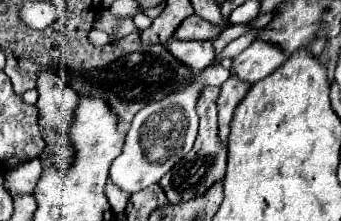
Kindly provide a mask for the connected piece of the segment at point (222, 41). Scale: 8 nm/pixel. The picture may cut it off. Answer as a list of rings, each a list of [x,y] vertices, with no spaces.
[[[240,23],[240,25],[230,25],[216,41],[214,41],[214,47],[216,47],[216,54],[220,54],[221,51],[232,41],[232,39],[236,39],[236,37],[240,37],[240,35],[244,35],[244,33],[248,33],[252,27],[250,27],[250,23]]]

